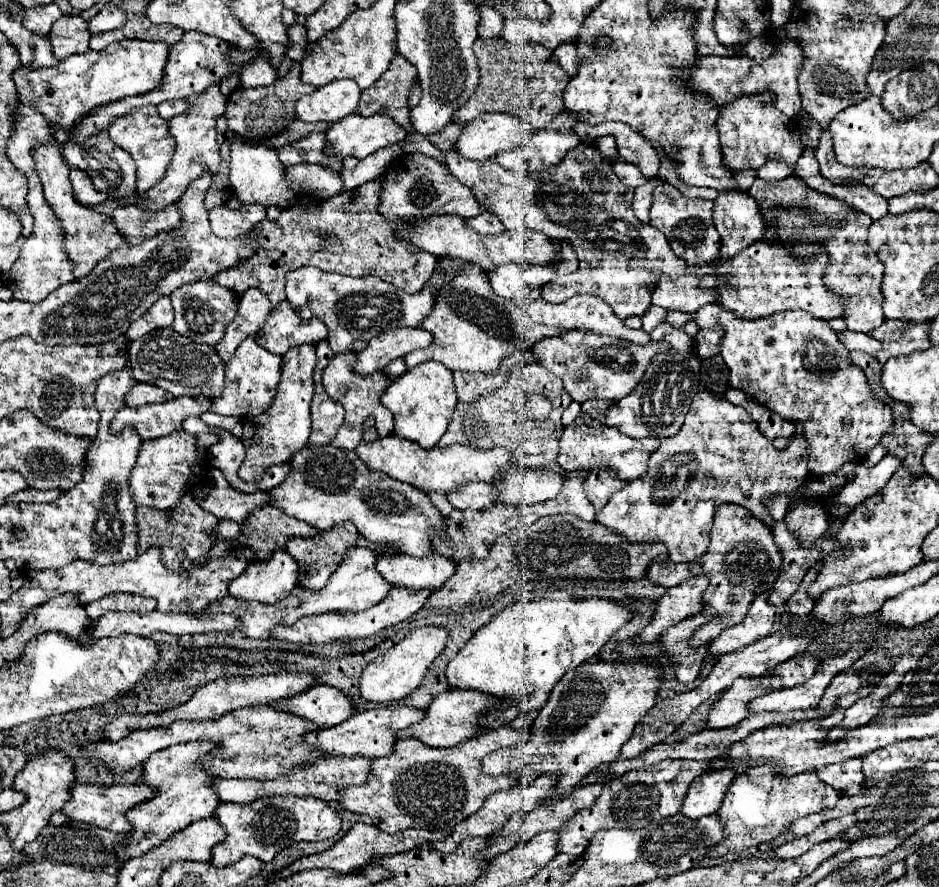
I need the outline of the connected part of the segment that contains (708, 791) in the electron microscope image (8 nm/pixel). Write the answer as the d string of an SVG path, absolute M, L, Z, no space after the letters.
M708 770L706 774L698 776L698 780L690 784L690 792L686 794L682 814L688 818L716 814L722 806L726 788L734 776L734 770Z

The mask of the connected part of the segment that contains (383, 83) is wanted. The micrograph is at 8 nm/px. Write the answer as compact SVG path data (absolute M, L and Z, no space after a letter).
M396 52L390 68L372 86L372 90L362 92L358 114L370 116L376 110L386 110L402 128L410 130L410 110L408 110L408 90L416 80L416 68Z

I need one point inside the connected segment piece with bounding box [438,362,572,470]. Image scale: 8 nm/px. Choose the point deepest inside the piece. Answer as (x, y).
(495, 420)

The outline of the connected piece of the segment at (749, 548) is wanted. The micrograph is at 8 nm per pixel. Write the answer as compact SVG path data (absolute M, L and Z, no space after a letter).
M722 504L716 510L714 528L710 532L710 550L694 562L664 566L664 562L652 562L648 568L648 578L654 582L682 582L686 576L704 574L710 578L710 586L704 594L704 608L716 608L718 616L698 628L694 638L690 640L694 646L708 644L722 630L732 628L742 622L748 612L750 602L760 594L756 588L768 590L780 572L782 566L782 550L774 544L772 530L766 528L754 514L746 512L744 506L738 504Z

